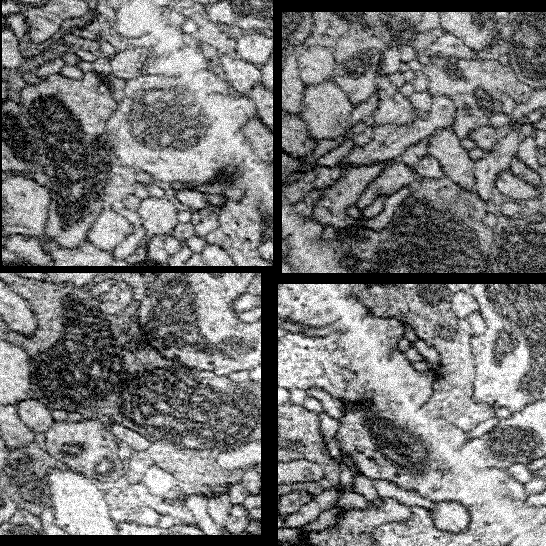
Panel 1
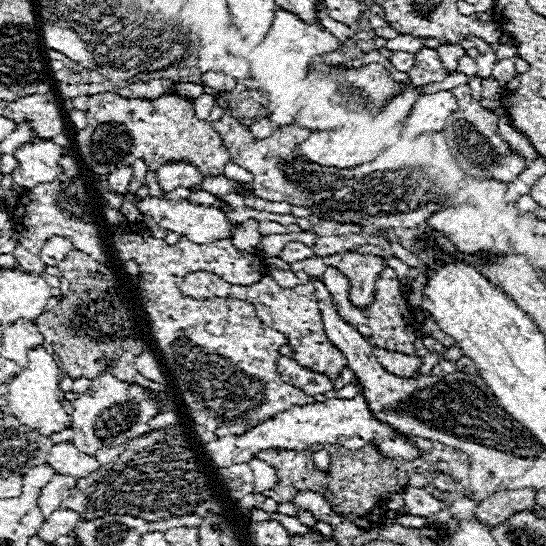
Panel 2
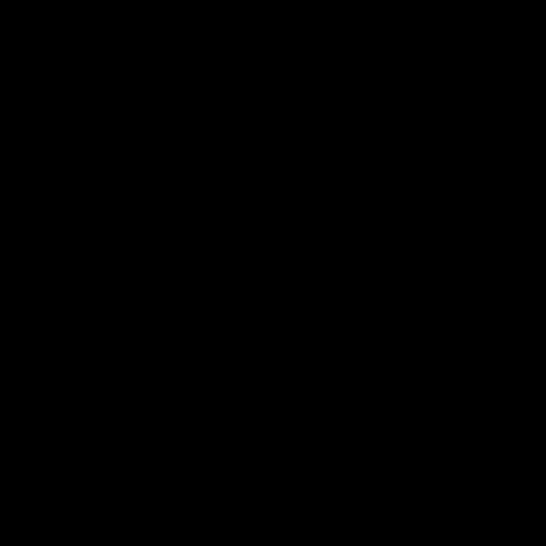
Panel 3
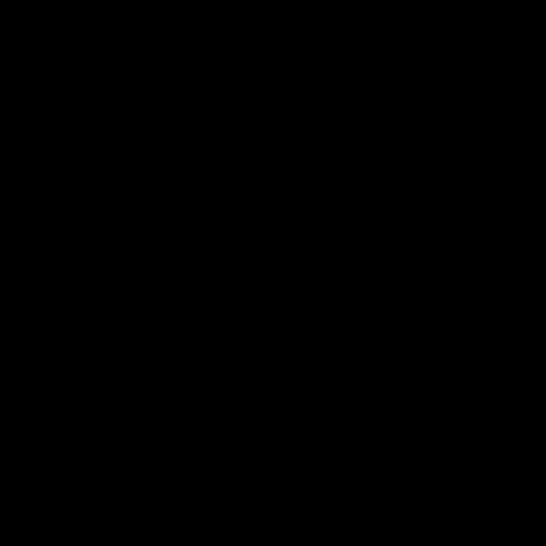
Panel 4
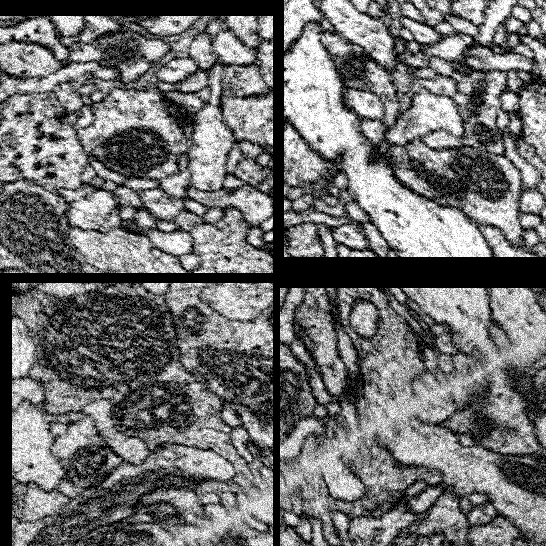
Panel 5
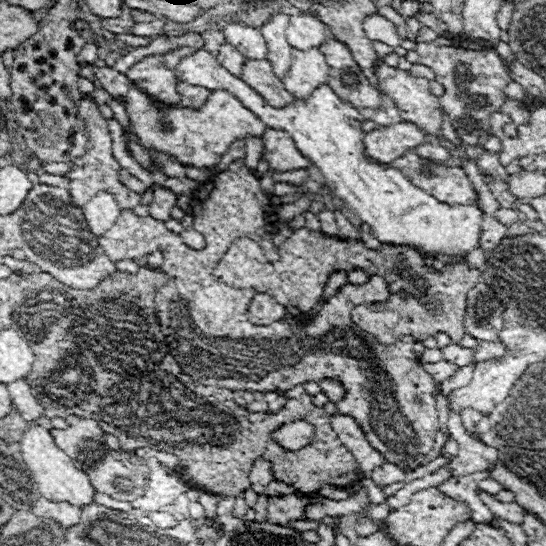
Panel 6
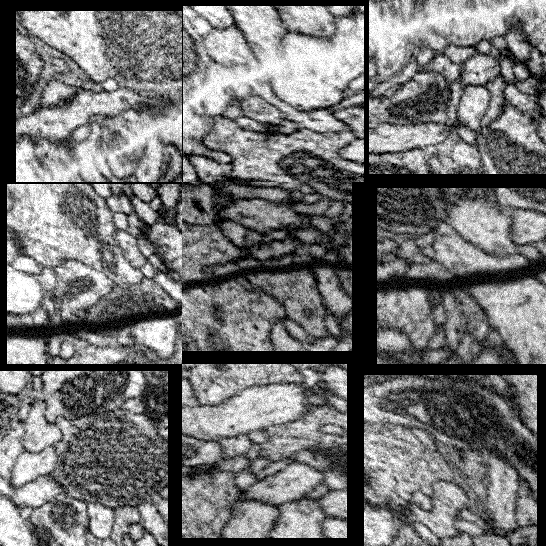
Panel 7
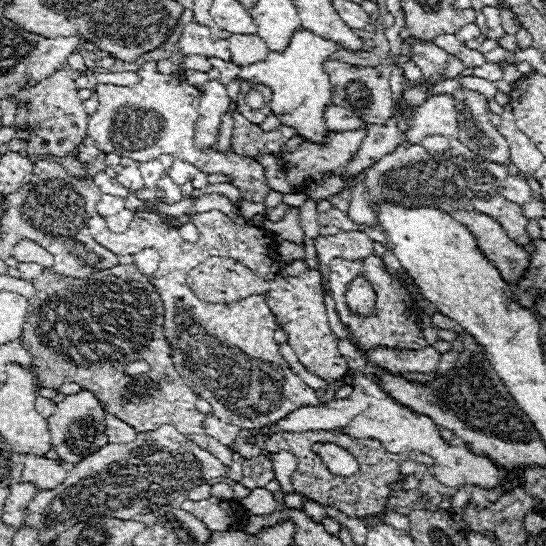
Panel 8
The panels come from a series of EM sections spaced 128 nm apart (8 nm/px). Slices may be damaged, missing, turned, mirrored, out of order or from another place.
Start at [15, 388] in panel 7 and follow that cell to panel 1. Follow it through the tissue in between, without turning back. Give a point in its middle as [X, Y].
[80, 506]

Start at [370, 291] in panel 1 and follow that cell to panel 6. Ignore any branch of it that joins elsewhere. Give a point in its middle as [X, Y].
[421, 303]

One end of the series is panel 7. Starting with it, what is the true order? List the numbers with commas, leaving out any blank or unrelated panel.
7, 2, 8, 5, 6, 1

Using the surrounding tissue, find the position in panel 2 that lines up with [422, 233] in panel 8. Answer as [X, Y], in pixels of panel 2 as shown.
[418, 241]

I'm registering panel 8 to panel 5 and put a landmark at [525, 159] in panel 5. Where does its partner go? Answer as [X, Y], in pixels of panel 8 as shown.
[515, 156]

